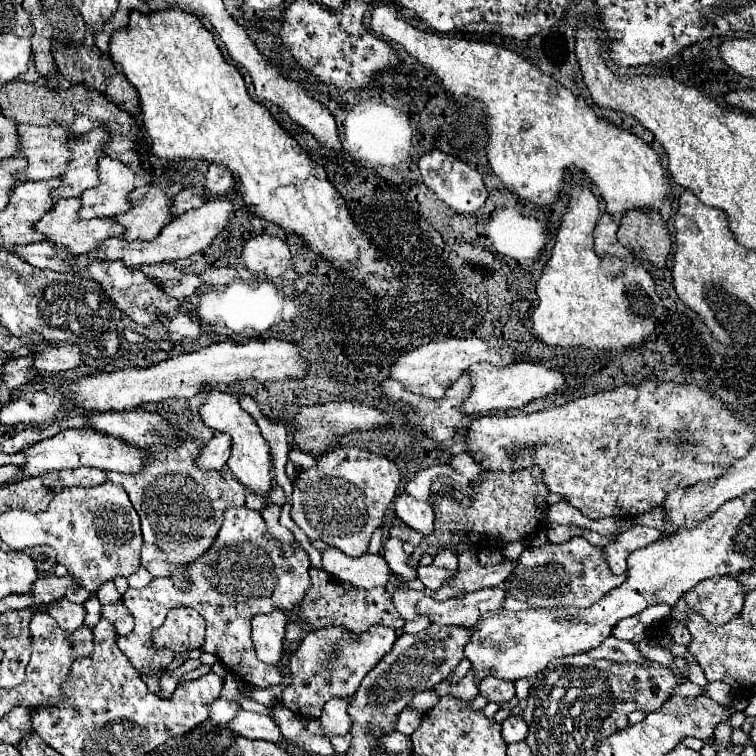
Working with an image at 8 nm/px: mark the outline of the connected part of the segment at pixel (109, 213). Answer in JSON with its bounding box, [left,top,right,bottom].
[80,157,134,219]

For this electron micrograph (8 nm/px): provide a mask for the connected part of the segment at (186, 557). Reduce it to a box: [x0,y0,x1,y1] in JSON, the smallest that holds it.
[108,441,246,589]

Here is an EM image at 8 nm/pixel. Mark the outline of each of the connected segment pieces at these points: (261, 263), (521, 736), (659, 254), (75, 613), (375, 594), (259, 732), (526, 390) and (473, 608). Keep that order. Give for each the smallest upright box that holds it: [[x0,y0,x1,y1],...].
[[242,235,290,277],[502,717,528,743],[618,209,670,267],[32,597,86,631],[298,567,404,637],[228,711,284,743],[464,361,568,415],[420,589,506,627]]

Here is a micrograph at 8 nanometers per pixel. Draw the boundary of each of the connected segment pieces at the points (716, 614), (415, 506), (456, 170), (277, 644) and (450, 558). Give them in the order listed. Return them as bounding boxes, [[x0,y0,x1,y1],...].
[[670,575,744,625],[394,493,434,537],[418,149,488,215],[252,611,286,665],[434,551,458,569]]

